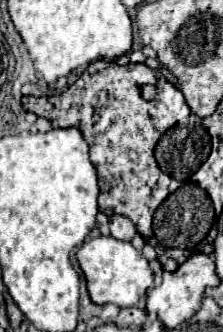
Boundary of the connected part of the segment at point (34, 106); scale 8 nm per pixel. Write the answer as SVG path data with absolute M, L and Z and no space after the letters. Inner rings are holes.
M92 62L84 74L66 90L56 96L26 96L22 98L24 110L44 116L54 128L78 128L90 146L92 164L98 170L98 208L106 216L128 216L138 232L148 240L152 238L152 216L156 208L182 186L180 180L164 174L154 158L158 138L174 124L202 124L202 120L188 110L188 104L178 88L174 88L160 70L150 70L146 64L120 66L116 62ZM154 84L156 98L144 100L142 86Z

